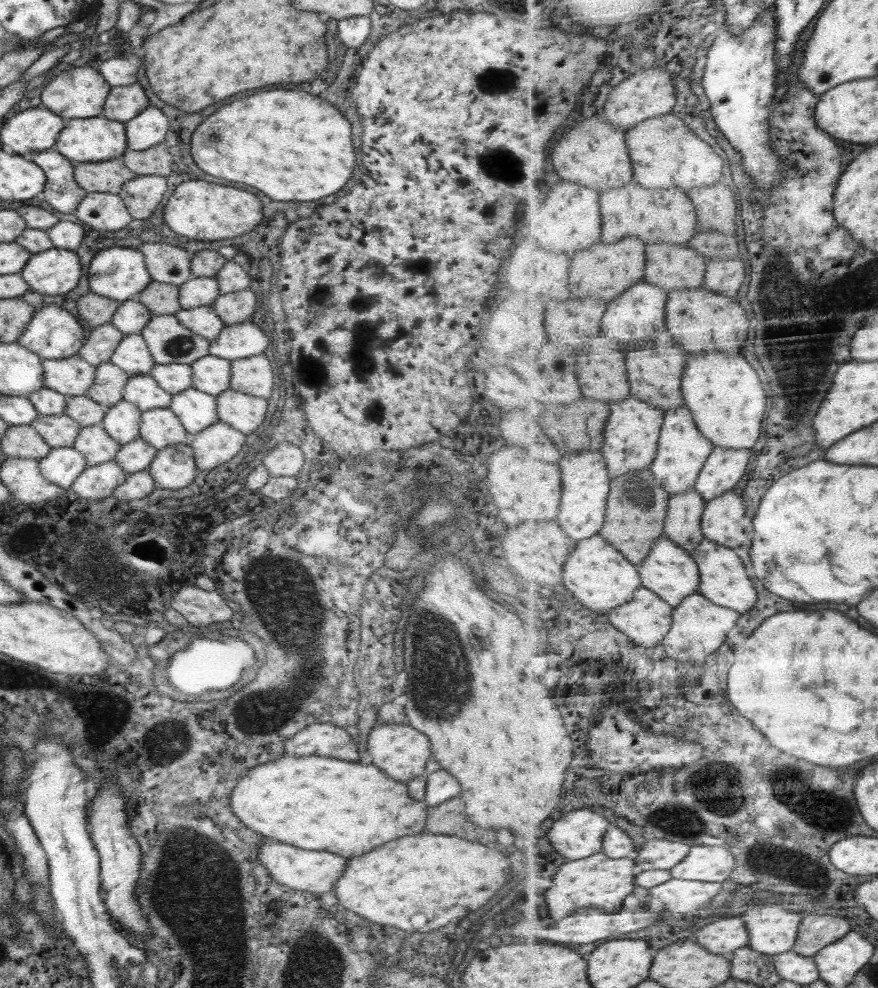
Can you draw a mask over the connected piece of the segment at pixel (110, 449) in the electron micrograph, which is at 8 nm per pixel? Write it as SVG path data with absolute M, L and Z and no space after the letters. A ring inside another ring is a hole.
M101 425L81 427L71 446L79 450L88 466L115 460L121 444L116 442Z

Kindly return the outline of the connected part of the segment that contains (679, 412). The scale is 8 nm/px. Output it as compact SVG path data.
M687 406L672 409L666 412L659 456L650 469L671 495L686 493L687 490L696 488L699 476L716 447L717 444L711 438L704 436L693 412Z

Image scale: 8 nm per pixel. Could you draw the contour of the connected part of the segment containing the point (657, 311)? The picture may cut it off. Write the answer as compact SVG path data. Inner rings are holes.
M644 280L644 282L640 282L640 286L632 286L632 290L628 290L628 294L624 294L624 298L618 298L618 302L610 304L610 310L604 316L602 328L606 330L606 334L610 338L620 340L620 344L624 344L621 348L626 348L628 352L642 350L647 348L644 344L650 337L669 330L666 322L668 303L668 290Z

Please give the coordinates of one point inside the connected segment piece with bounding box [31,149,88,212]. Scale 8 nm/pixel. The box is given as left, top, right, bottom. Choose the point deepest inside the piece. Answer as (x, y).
(61, 191)

